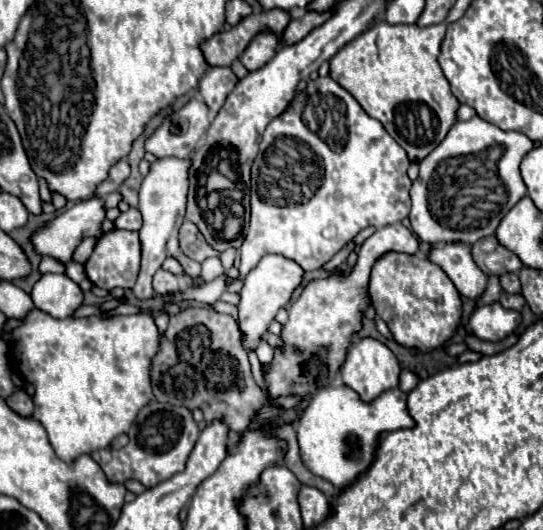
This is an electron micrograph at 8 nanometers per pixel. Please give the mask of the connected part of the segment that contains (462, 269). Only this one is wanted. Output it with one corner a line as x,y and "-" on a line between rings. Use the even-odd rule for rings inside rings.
437,244
429,258
445,270
461,296
479,298
485,292
487,276
473,264
469,248
469,244

